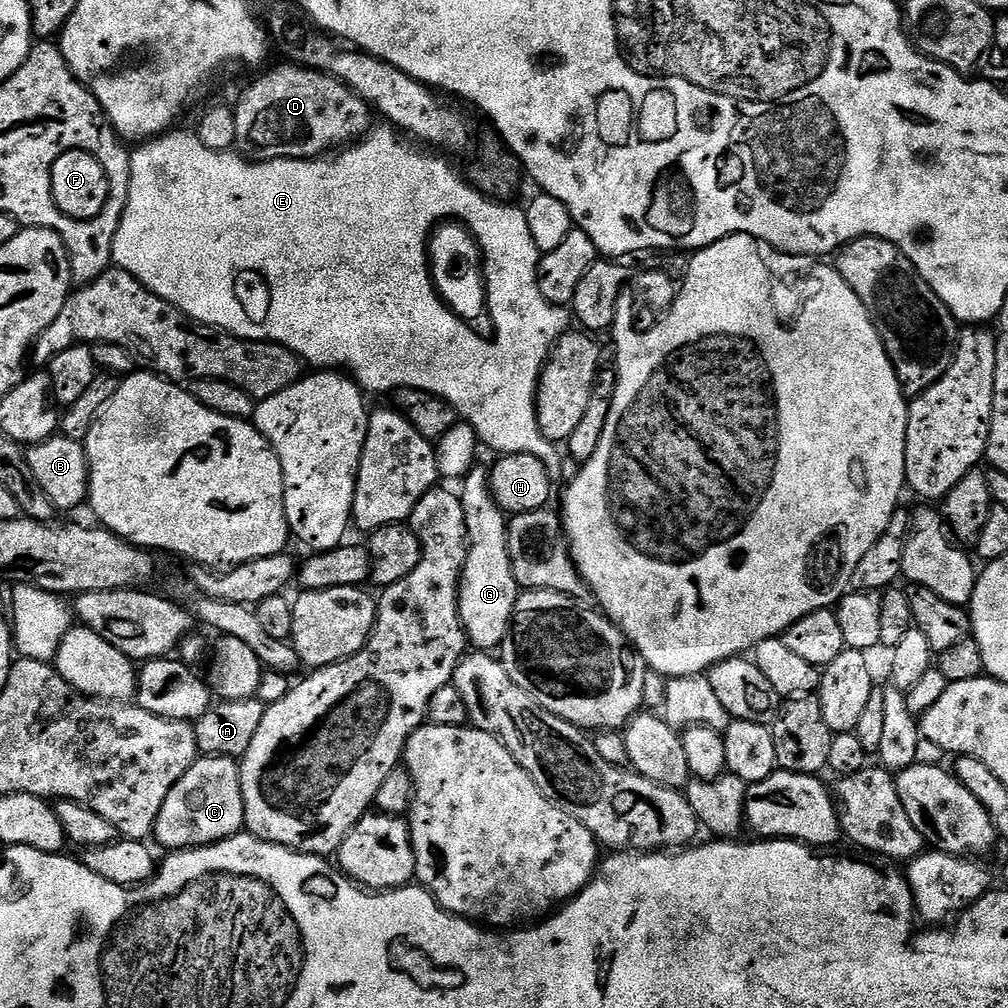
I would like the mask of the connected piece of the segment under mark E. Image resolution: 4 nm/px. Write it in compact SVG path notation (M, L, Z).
M377 127L355 146L337 151L331 158L315 160L253 162L235 151L215 152L202 146L192 130L172 130L151 139L132 152L130 194L120 229L114 238L112 263L138 278L142 286L199 324L209 324L211 328L229 332L239 340L267 340L269 344L281 344L300 357L305 365L314 364L318 370L343 370L368 394L392 394L405 388L429 392L448 403L483 447L485 444L493 448L496 454L517 451L516 372L543 372L552 347L569 331L569 309L546 302L546 298L542 298L542 290L538 290L542 253L530 234L528 214L523 207L515 208L508 204L512 202L489 198L479 187L472 185L471 188L446 161L415 152L410 145L399 140L401 137L391 127L383 127Z

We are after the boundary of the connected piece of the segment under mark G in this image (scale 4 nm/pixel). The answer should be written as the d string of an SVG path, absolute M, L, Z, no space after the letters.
M469 467L459 485L461 488L458 488L468 531L466 566L460 575L460 621L473 649L496 650L506 638L512 611L522 589L510 566L509 517L498 506L498 502L494 502L494 494L488 485L488 468L476 467Z

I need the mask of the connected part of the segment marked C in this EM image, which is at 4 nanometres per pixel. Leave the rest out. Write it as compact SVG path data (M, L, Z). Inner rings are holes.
M201 755L190 766L190 770L186 770L186 774L178 778L174 790L166 794L166 802L162 802L162 810L158 814L154 840L168 848L164 850L184 852L187 848L204 848L219 840L229 840L231 836L241 835L244 831L244 799L239 763L231 756Z

